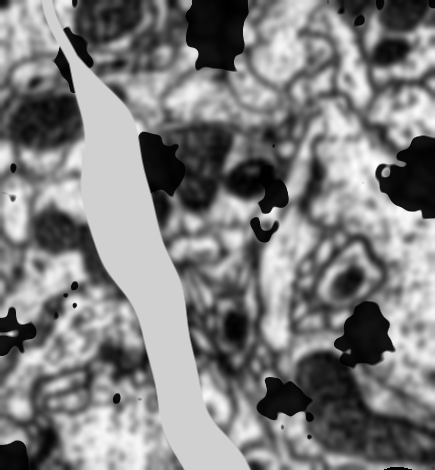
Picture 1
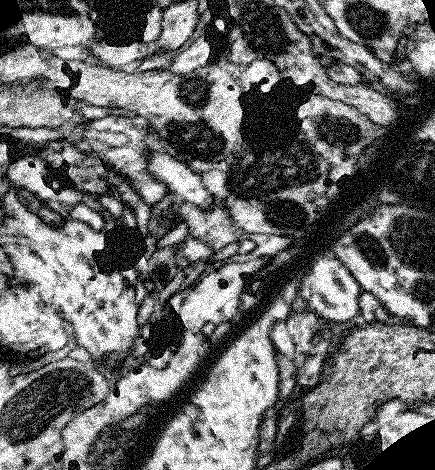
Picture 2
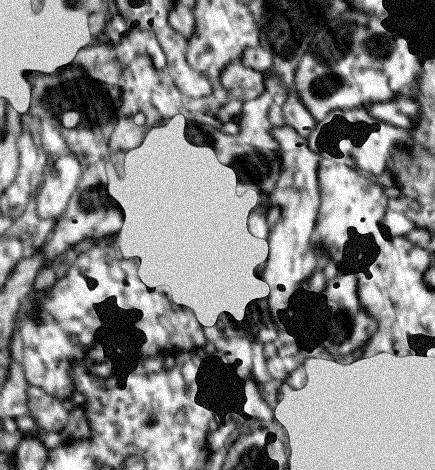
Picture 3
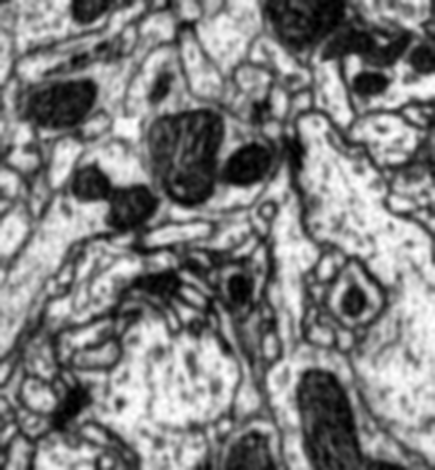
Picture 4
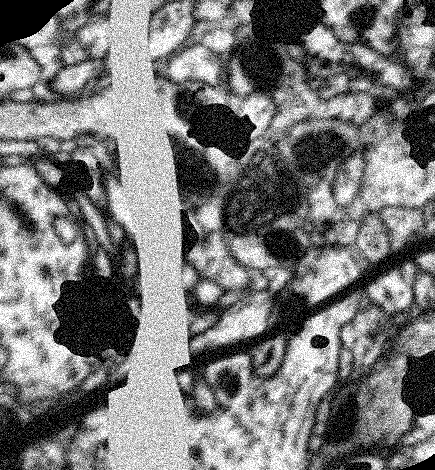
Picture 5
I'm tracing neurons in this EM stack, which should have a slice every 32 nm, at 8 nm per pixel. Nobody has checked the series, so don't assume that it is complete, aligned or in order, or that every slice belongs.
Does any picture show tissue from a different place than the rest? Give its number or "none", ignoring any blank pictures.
none

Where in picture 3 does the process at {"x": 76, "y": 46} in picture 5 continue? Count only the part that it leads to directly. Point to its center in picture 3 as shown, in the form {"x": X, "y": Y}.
{"x": 0, "y": 226}

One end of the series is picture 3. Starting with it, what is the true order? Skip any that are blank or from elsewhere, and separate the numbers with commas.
3, 1, 4, 2, 5

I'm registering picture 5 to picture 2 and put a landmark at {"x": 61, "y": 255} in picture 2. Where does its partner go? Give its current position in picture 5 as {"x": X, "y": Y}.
{"x": 23, "y": 268}

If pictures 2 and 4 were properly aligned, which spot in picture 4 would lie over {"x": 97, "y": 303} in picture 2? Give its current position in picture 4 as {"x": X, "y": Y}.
{"x": 190, "y": 376}

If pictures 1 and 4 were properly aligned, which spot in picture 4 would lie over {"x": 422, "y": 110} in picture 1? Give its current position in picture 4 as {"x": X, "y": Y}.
{"x": 399, "y": 133}

